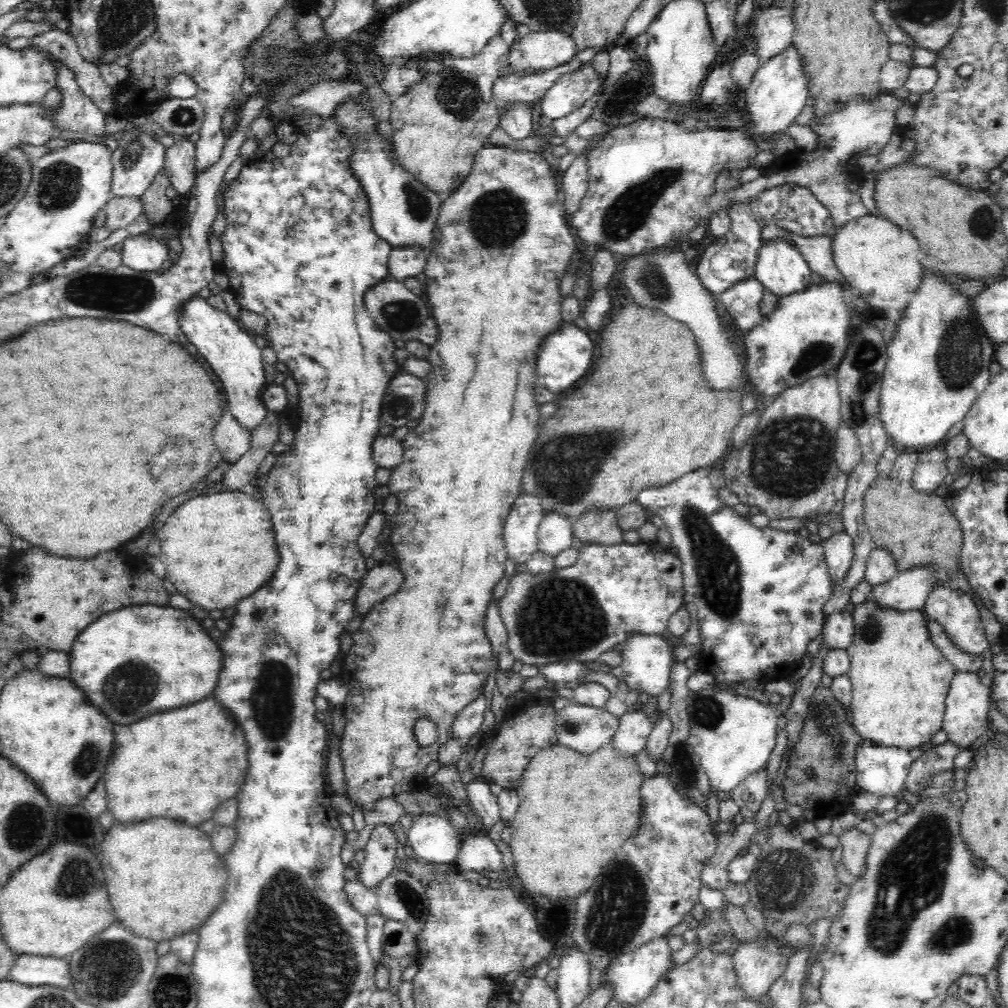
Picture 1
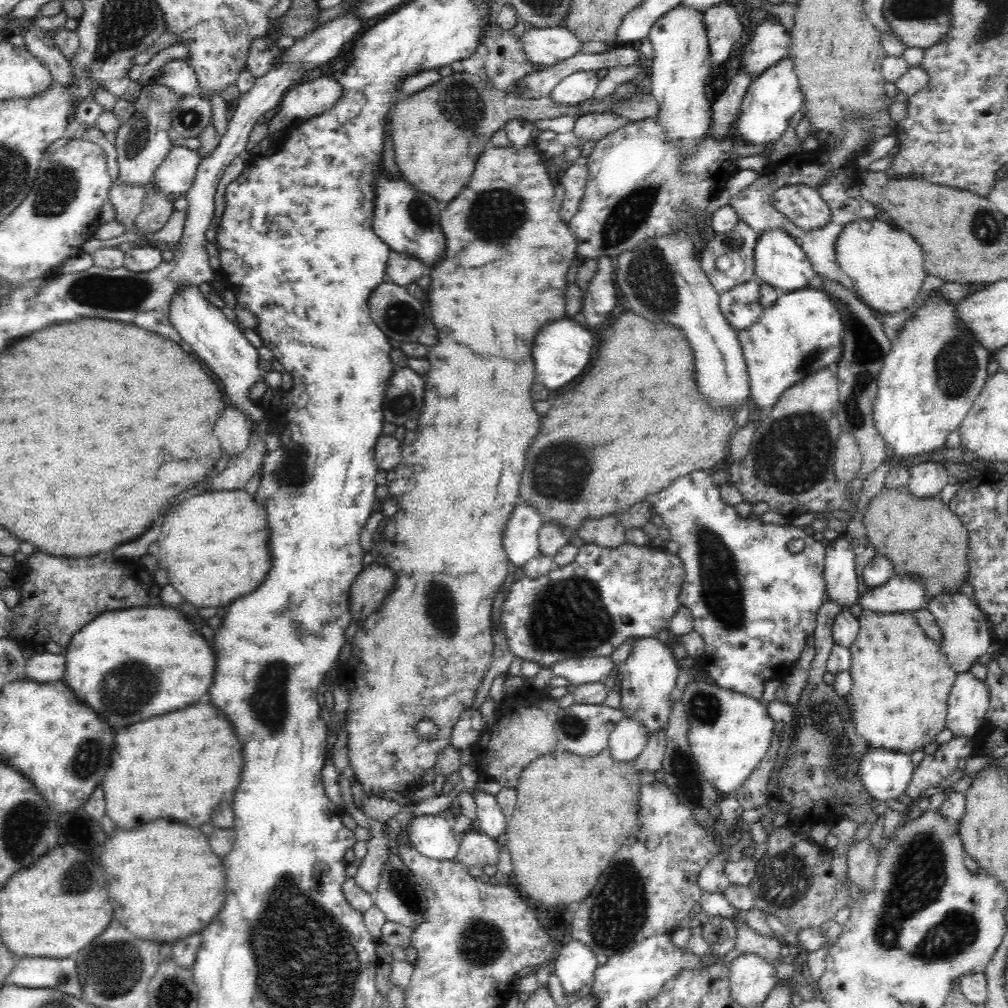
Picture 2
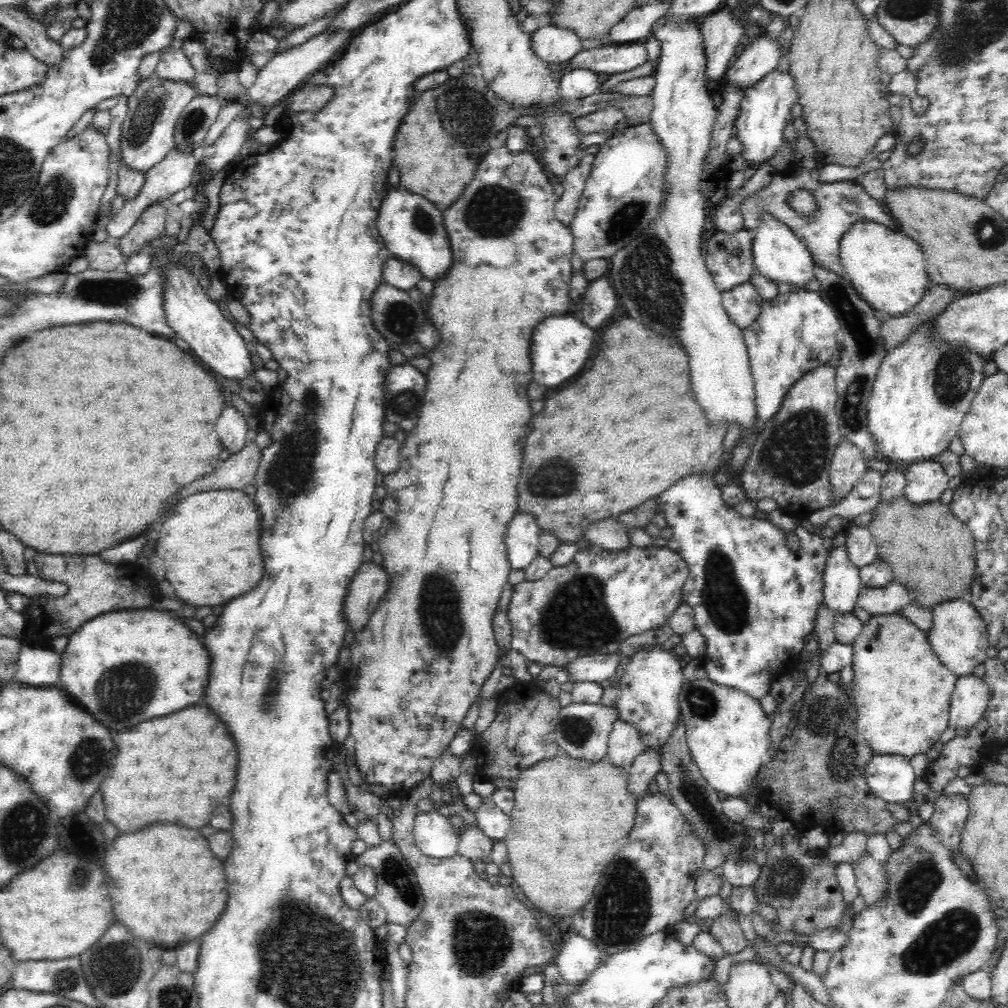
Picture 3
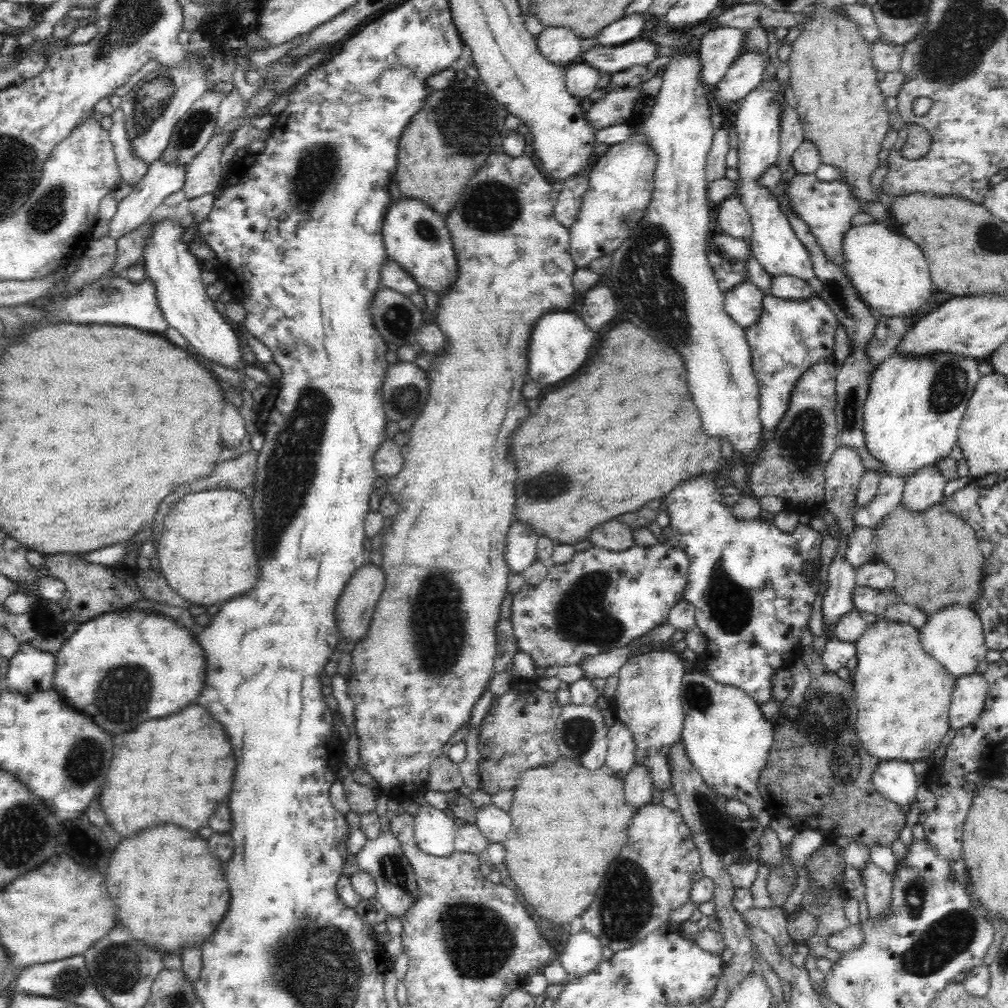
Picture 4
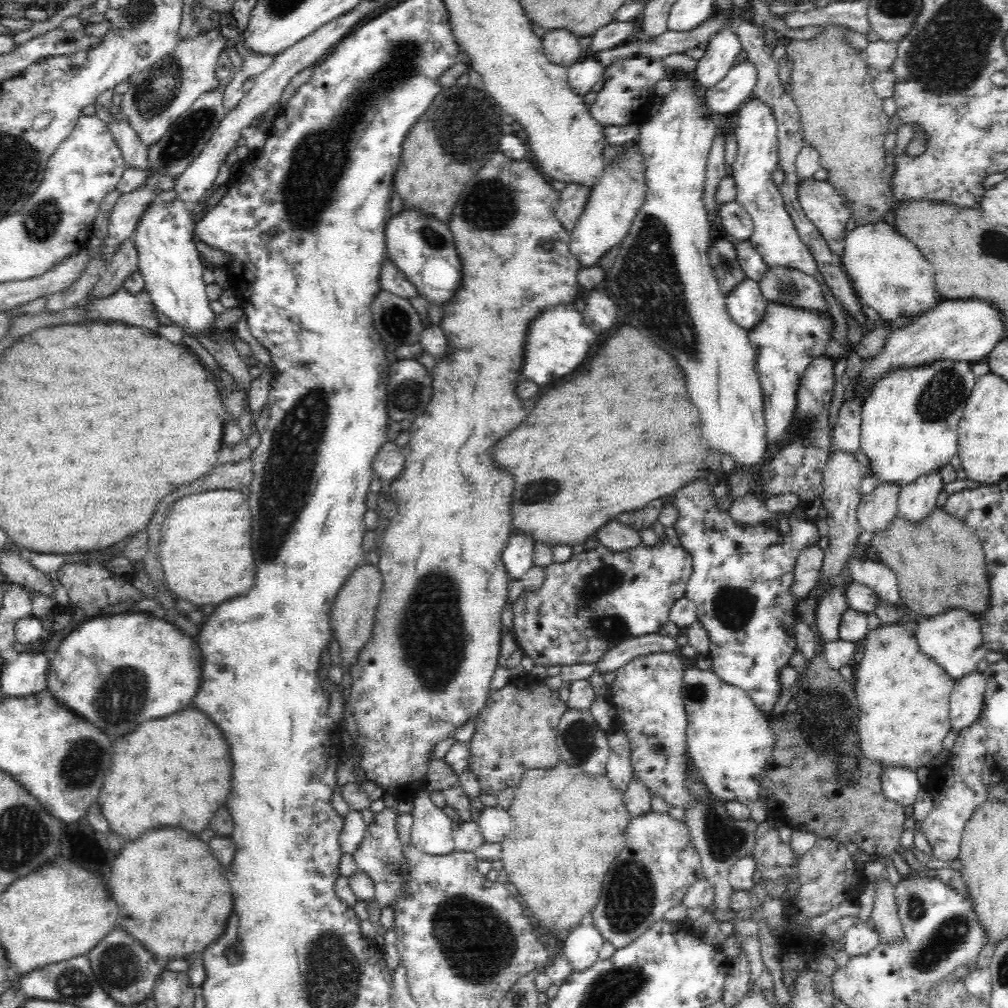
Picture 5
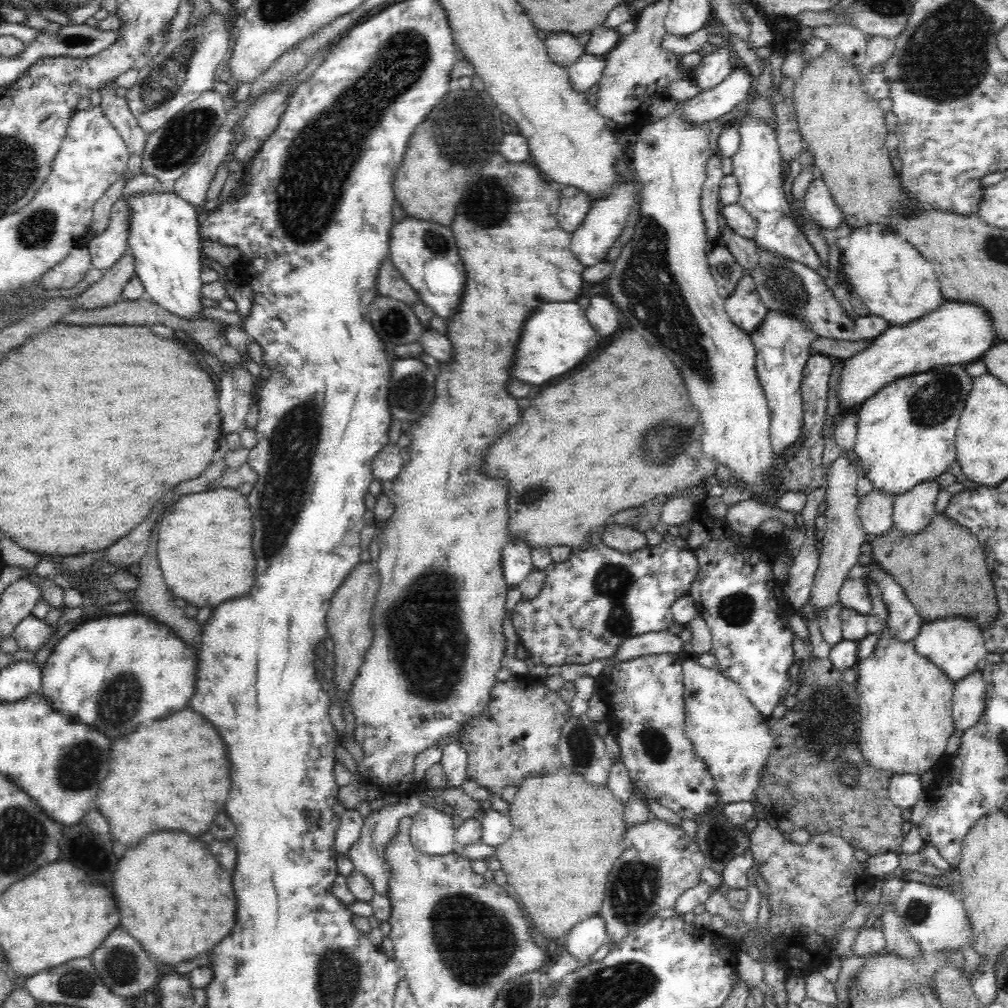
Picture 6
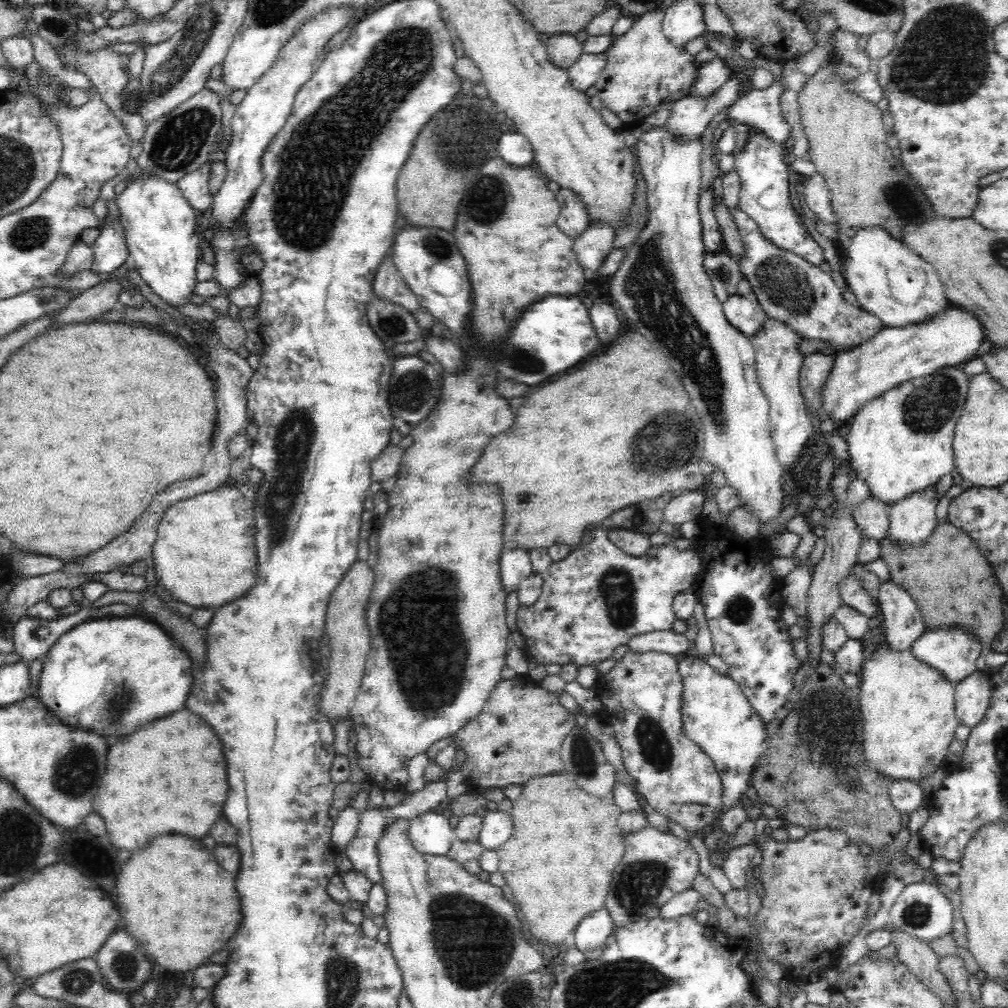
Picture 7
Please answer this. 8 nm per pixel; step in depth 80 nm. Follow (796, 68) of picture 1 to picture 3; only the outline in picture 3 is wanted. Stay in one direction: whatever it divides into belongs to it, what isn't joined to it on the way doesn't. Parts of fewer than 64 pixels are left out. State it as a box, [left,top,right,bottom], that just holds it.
[734,68,799,172]

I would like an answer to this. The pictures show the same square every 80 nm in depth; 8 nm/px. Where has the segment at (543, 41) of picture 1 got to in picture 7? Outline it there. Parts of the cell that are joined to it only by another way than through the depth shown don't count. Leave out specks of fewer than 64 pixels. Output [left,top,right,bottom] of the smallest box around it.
[544,33,583,70]

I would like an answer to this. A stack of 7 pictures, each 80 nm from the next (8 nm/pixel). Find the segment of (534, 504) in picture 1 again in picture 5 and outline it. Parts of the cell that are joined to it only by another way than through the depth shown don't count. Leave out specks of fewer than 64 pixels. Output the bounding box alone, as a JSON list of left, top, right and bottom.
[502,531,535,581]

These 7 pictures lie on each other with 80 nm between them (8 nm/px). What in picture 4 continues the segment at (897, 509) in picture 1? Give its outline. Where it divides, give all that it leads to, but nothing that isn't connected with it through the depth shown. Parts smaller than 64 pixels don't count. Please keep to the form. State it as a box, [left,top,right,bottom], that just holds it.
[872,502,982,616]

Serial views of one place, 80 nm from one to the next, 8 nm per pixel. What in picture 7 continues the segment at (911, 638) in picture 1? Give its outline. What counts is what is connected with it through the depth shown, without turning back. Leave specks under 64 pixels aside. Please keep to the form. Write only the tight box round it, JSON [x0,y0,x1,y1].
[858,640,959,782]

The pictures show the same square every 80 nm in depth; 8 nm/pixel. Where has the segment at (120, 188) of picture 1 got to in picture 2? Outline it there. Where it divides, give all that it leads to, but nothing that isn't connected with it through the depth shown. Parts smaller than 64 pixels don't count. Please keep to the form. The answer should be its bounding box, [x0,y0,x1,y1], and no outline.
[113,81,182,187]

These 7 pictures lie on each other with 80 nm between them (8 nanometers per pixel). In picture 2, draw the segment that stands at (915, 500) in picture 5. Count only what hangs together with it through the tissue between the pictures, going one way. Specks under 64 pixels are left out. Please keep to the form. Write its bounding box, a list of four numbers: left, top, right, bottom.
[907,462,948,498]

